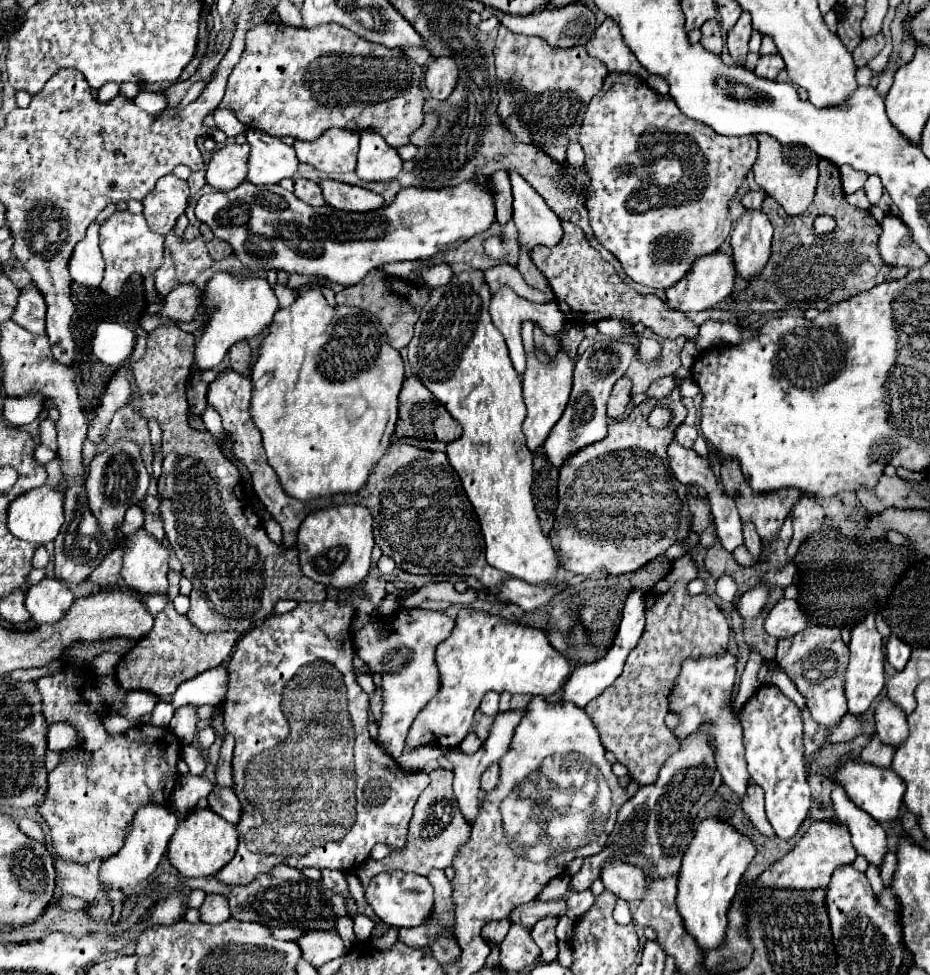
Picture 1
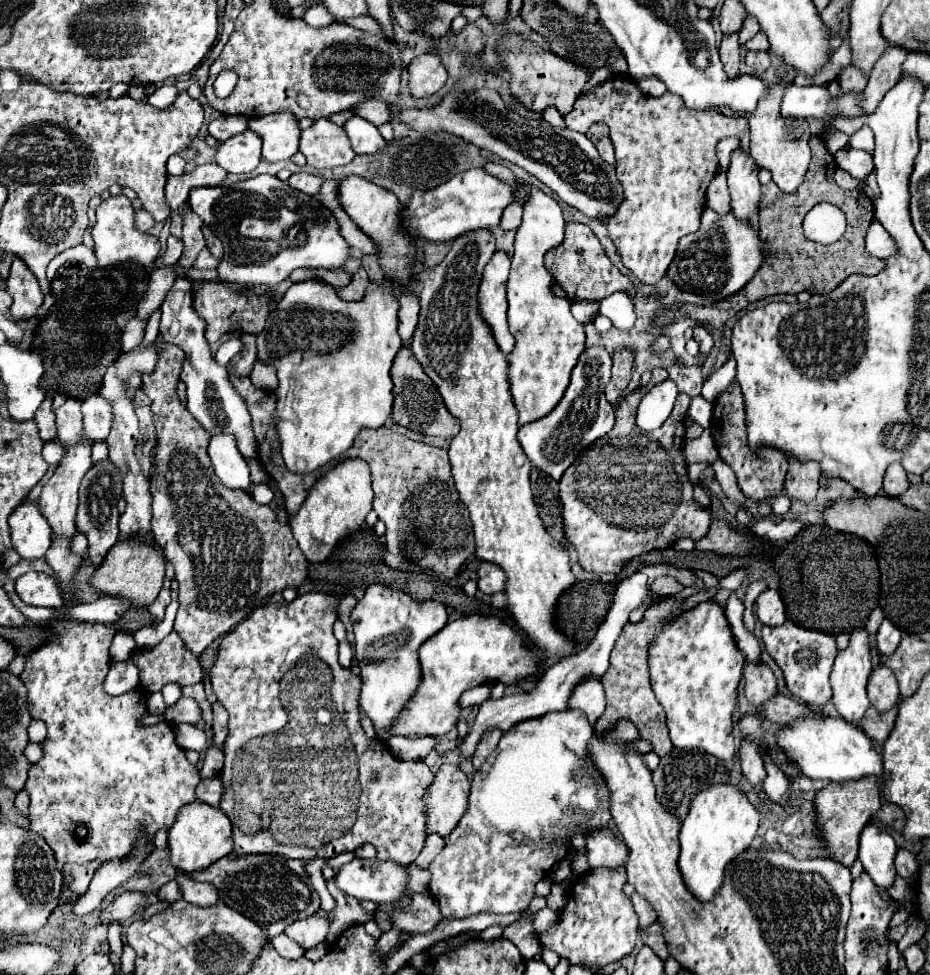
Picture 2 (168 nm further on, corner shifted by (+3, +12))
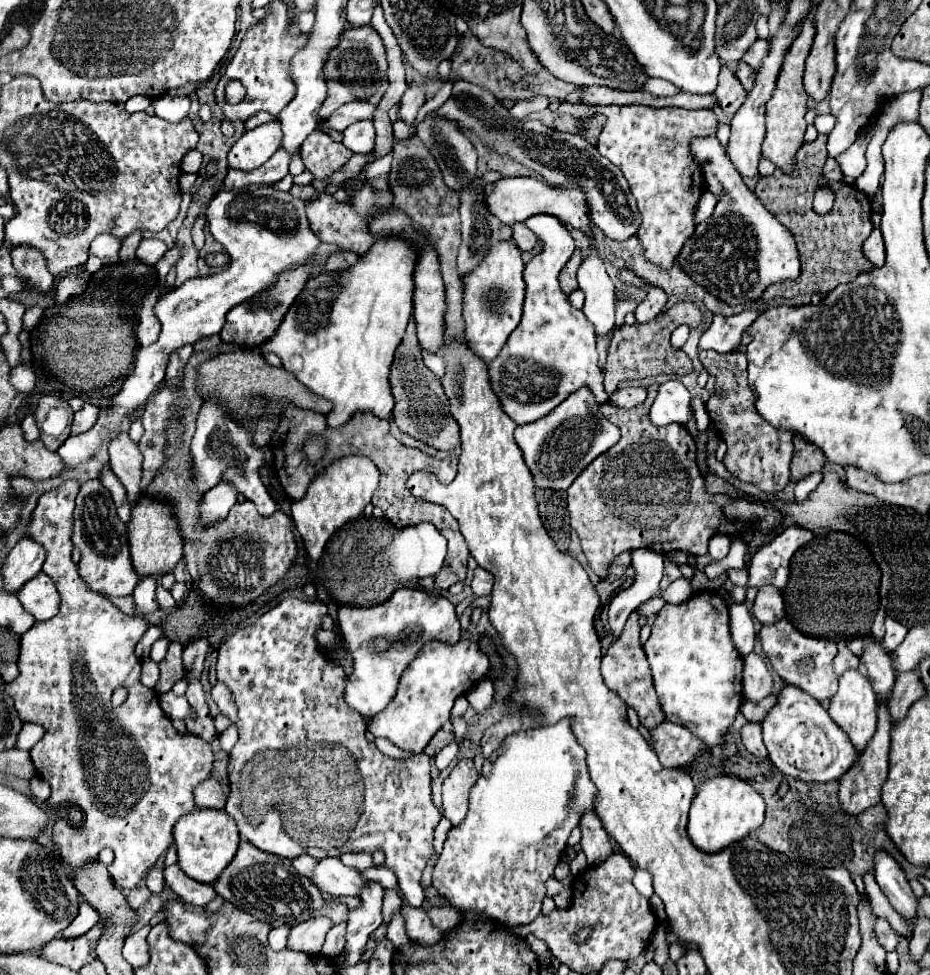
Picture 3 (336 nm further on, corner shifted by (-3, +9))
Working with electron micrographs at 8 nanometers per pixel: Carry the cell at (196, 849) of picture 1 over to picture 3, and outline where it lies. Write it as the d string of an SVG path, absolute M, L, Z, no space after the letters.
M193 810L191 814L183 816L173 828L175 848L177 848L177 862L181 870L203 884L213 884L221 872L231 864L239 846L239 830L235 820L225 810Z

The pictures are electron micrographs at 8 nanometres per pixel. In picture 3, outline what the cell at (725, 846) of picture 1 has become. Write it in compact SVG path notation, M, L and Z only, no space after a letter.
M715 776L707 778L699 792L693 796L693 804L689 810L689 838L693 844L705 852L719 852L749 832L757 830L765 818L765 802L759 792L745 780L737 776Z

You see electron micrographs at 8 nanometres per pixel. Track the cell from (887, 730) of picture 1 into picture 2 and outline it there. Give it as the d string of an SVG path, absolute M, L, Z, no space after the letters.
M879 665L873 669L871 679L867 683L867 693L869 693L871 705L879 713L885 713L897 707L901 699L899 689L897 689L897 679L893 677L893 673L889 673L889 669L885 669L885 665Z

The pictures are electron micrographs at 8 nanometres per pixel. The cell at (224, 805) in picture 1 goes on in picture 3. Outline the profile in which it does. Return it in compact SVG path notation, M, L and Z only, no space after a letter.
M207 778L205 782L201 782L195 790L195 806L197 808L215 808L215 810L223 810L225 808L225 792L221 788L221 784L215 778Z

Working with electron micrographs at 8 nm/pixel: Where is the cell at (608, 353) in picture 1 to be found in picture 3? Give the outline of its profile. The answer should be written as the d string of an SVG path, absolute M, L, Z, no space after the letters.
M581 388L563 400L551 414L545 418L517 426L515 442L523 452L525 464L533 474L537 488L567 490L573 480L603 452L613 448L621 438L621 432L609 420L603 420L599 406L593 402L591 390Z

